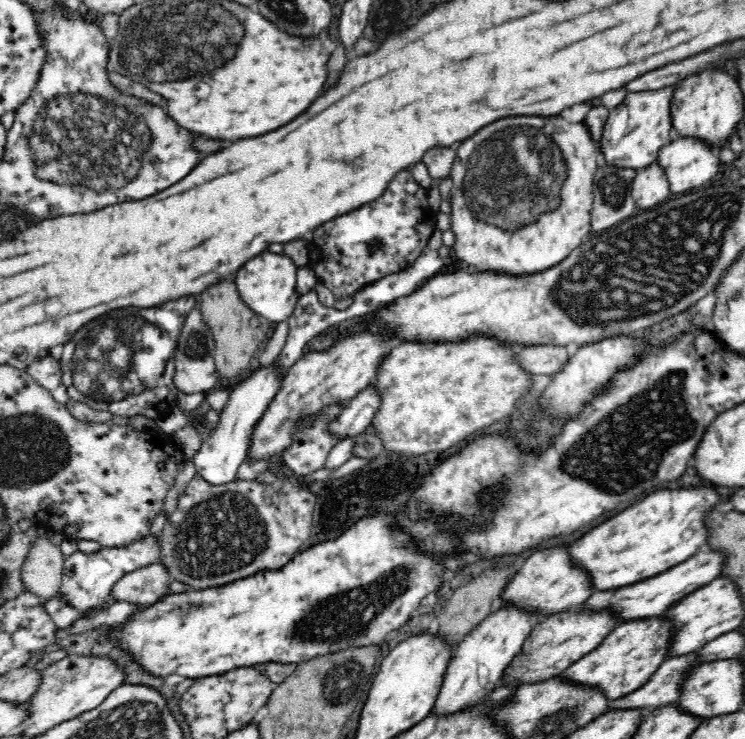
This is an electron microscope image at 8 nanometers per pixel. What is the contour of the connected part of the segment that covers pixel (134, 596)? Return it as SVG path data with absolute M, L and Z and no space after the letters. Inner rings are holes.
M161 562L125 574L113 587L112 598L136 604L152 605L170 595L174 578Z

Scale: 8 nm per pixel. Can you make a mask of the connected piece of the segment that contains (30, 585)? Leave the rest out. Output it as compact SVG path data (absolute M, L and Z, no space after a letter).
M38 536L22 565L21 575L26 589L44 600L56 596L61 590L64 560L59 546L54 545L48 536Z

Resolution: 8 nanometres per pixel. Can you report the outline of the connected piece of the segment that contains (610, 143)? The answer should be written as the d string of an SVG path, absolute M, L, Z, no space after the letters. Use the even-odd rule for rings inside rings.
M671 86L660 90L629 91L625 100L610 110L597 142L597 150L605 164L622 170L638 170L657 162L660 149L671 142L673 126L669 112L672 91Z

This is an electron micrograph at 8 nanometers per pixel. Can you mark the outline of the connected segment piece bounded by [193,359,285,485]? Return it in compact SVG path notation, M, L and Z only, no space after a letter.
M273 360L271 364L259 365L236 381L229 392L229 397L223 409L219 412L218 422L212 432L204 437L202 448L193 456L197 473L212 485L223 485L232 482L237 476L239 466L247 459L254 438L254 430L260 418L270 408L270 402L282 388L285 378L280 363Z

